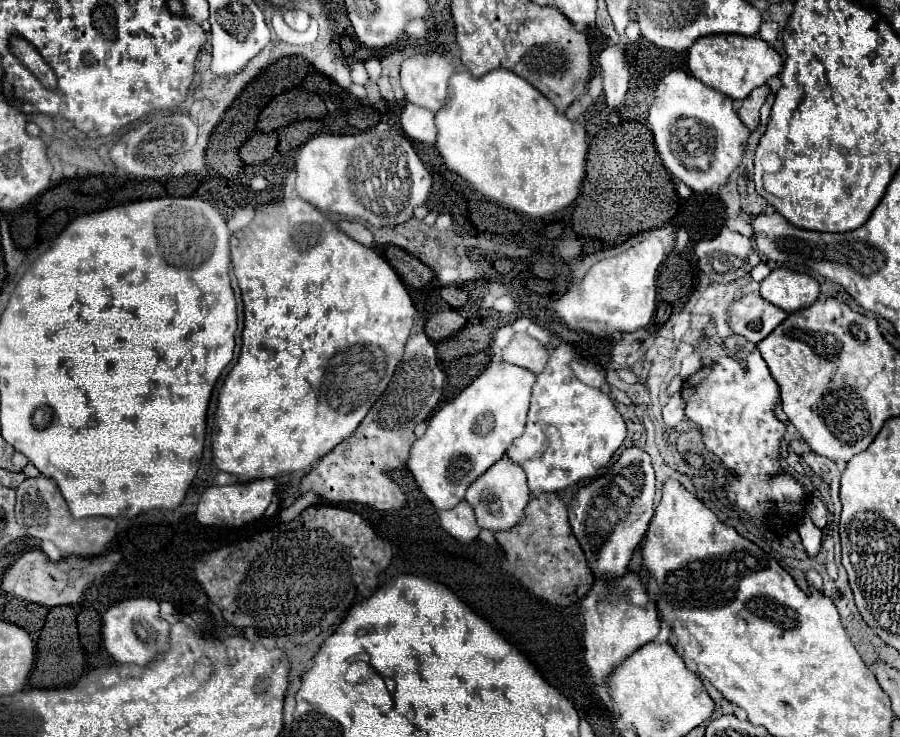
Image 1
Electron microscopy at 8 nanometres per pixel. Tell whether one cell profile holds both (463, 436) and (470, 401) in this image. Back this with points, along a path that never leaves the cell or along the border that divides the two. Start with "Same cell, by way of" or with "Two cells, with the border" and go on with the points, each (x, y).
Same cell, by way of (465, 425)

